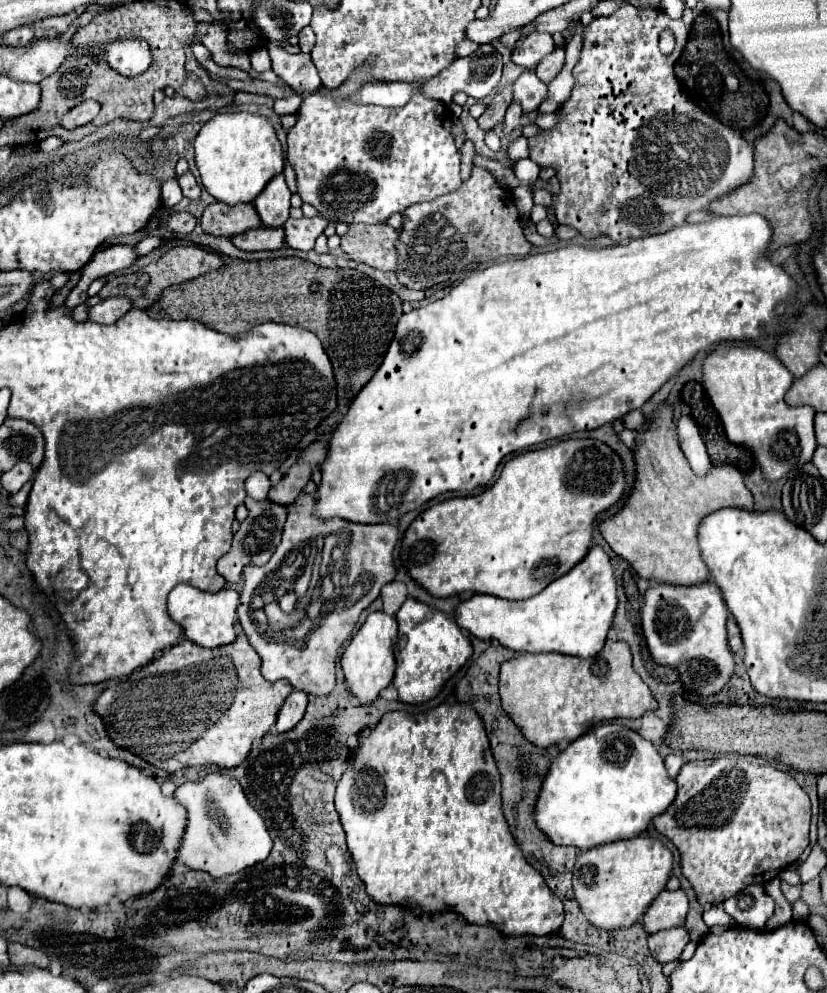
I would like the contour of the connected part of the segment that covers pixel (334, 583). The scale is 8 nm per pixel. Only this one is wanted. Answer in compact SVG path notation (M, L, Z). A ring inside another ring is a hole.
M300 493L300 497L288 505L288 519L282 531L282 541L276 547L274 555L270 557L270 561L262 567L244 567L242 575L244 575L244 589L240 593L240 603L238 603L238 621L250 641L250 645L256 649L256 653L262 659L262 675L268 681L278 681L278 679L286 679L290 681L290 685L298 691L304 691L308 695L328 695L334 685L336 685L336 653L342 647L342 643L352 635L356 621L360 617L360 613L380 595L382 585L394 581L396 569L394 569L393 551L400 541L399 530L394 525L388 523L380 523L380 525L360 525L360 523L350 523L344 519L328 519L328 521L320 521L312 515L314 509L314 497ZM310 577L312 577L312 585L322 585L322 587L314 587L312 591L322 591L320 595L312 595L308 597L308 587L310 587ZM296 581L306 581L306 587L300 587L300 607L304 607L304 619L298 621L292 629L276 629L276 631L290 631L284 637L280 637L278 633L272 633L272 629L258 629L258 623L266 623L264 619L258 617L258 609L252 609L252 597L254 595L264 595L264 593L274 593L276 597L294 591L296 589Z

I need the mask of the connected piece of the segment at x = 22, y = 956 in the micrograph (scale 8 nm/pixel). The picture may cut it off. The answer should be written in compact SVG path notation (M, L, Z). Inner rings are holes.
M10 943L8 953L10 953L10 963L14 967L26 967L26 965L36 965L40 969L48 967L48 955L40 949L26 947L20 943Z

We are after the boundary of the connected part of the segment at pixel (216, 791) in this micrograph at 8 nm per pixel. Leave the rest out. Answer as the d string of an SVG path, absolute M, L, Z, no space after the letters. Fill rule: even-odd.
M210 771L202 781L180 785L174 797L188 809L188 827L176 863L220 879L262 863L270 855L272 837L266 831L266 823L250 805L236 779Z

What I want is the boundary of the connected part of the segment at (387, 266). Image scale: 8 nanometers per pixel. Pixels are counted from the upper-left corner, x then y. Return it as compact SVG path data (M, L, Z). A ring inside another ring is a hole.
M352 223L342 235L340 249L356 263L366 263L380 271L396 269L396 243L398 231L390 225L364 225Z

